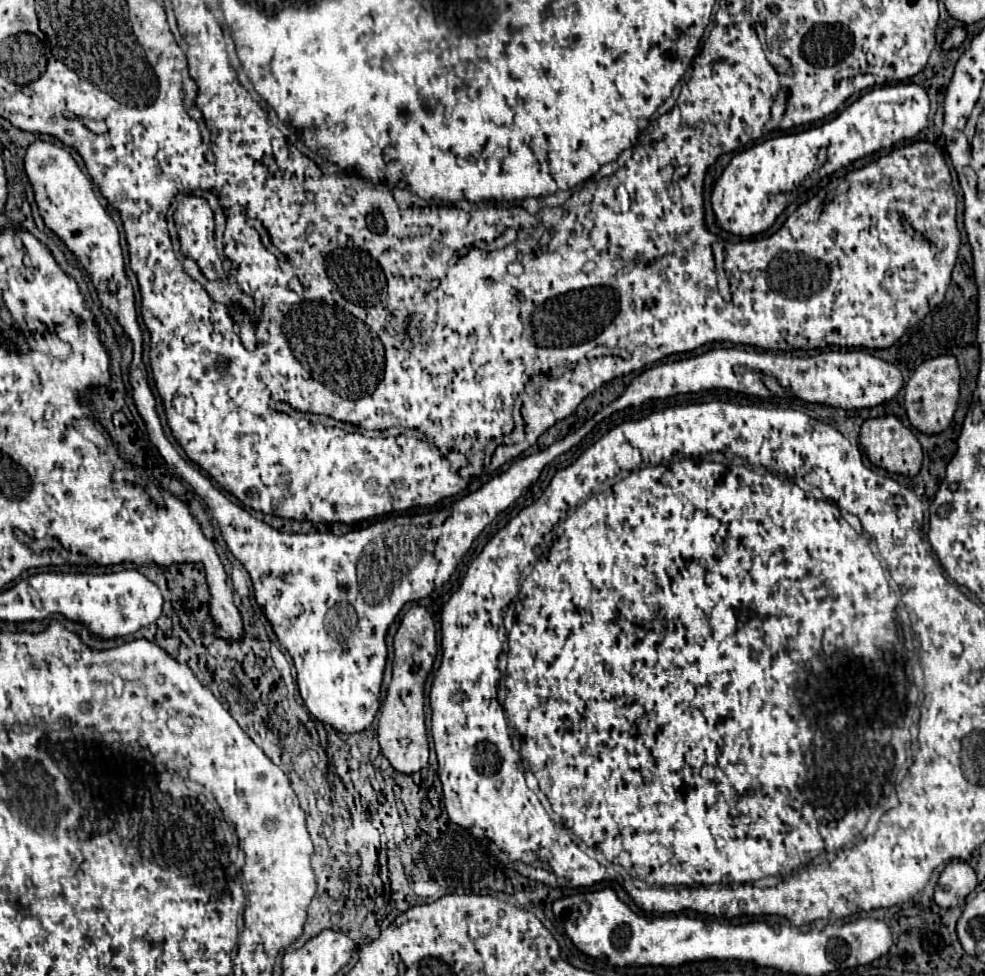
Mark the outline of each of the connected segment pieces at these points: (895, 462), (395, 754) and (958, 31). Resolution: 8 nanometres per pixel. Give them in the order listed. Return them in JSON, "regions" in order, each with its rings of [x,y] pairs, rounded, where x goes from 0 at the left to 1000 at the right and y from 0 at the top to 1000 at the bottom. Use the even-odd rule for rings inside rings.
{"regions":[[[[907,425],[901,427],[890,427],[890,429],[880,429],[874,435],[874,446],[872,446],[872,456],[882,468],[882,472],[903,485],[913,485],[913,487],[931,487],[935,483],[937,474],[937,462],[935,454],[931,448]]],[[[421,620],[409,630],[405,644],[399,653],[399,667],[401,667],[399,696],[395,700],[393,714],[385,735],[385,749],[383,749],[385,763],[389,774],[405,792],[423,792],[436,780],[436,759],[434,759],[434,745],[429,731],[431,724],[429,704],[444,671],[442,640],[438,630],[429,622]]],[[[968,28],[968,30],[961,34],[961,38],[959,38],[959,42],[957,42],[955,50],[957,50],[959,54],[961,54],[961,52],[965,52],[965,50],[972,50],[980,40],[982,40],[980,30],[978,30],[978,28]]]]}

